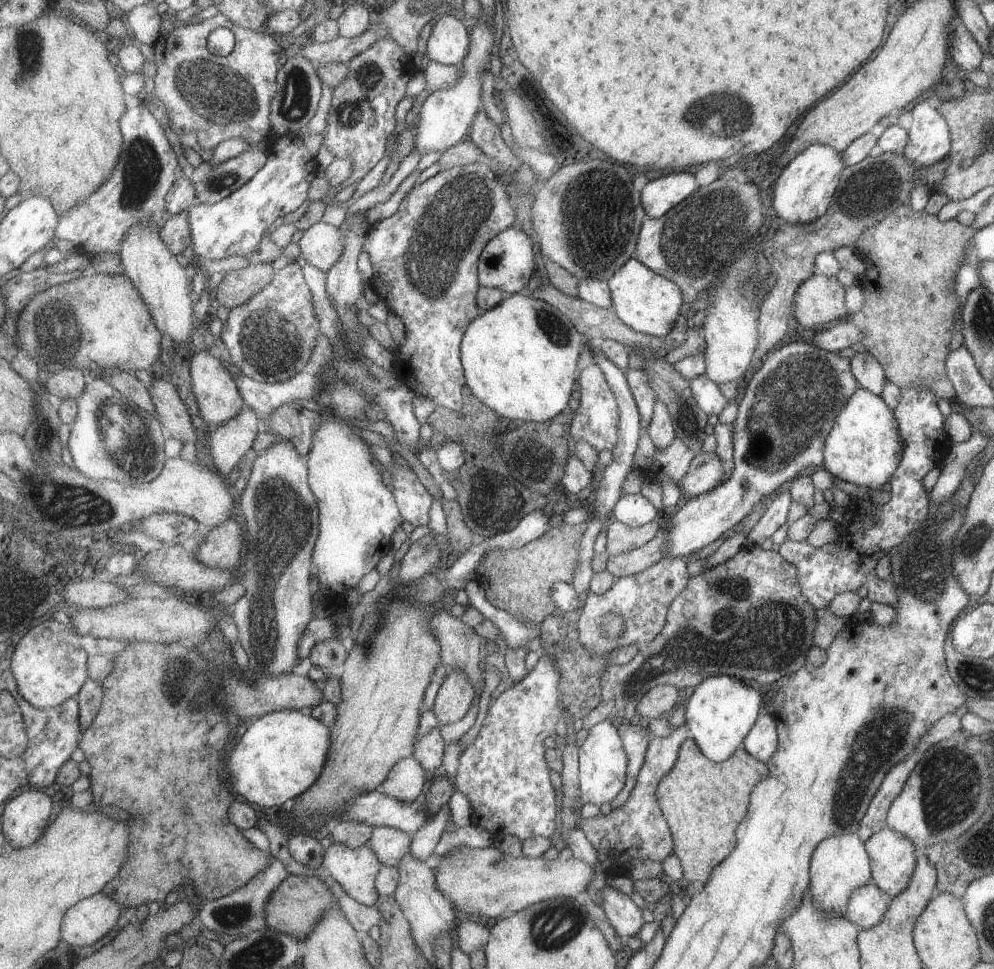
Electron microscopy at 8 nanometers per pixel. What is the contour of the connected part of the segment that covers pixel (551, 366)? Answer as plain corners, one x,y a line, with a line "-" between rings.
527,292
513,294
493,310
473,320
469,324
469,330
465,332
461,350
463,350
467,388
471,388
481,402
493,408
497,416
503,416
509,420
523,420
525,424
549,422
565,414
565,410
573,400
573,392
579,380
577,366
583,354
583,342
585,342
585,336
581,334
581,330
577,330
571,318
563,314
559,308
551,306
545,300
533,298

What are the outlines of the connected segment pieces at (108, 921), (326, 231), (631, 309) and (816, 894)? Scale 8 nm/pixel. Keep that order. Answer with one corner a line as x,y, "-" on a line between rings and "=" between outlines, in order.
97,894
69,908
63,918
63,942
89,950
93,944
101,942
111,930
117,928
117,918
121,918
123,906
107,896
=
319,222
303,234
299,248
303,264
313,264
323,272
329,272
343,254
345,232
333,224
=
633,258
609,280
609,288
615,304
613,310
627,326
655,338
667,338
669,334
673,334
677,320
681,320
681,306
685,304
685,294
677,282
657,274
655,270
645,266
645,262
=
853,832
823,838
817,844
817,848
813,850
813,856
811,856
811,864
809,864
809,878
811,878
809,892
813,894
813,900
817,900
817,904
821,908
825,908
827,912
843,914
845,906
849,902
849,894
857,886
867,884
865,880
869,878
871,858
867,858
865,852
867,850
863,850
863,840

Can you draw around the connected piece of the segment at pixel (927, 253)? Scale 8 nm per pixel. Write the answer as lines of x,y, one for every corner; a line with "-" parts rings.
901,204
875,226
869,226
847,248
865,262
865,274
861,276
861,288
865,304
859,312
851,314
845,322
861,330
861,346
865,354
871,354
883,368
887,382
899,388
929,388
937,400
955,400
955,386
945,372
945,360
949,354
949,342
953,338
953,322
957,312
957,298
953,296
953,278
963,260
965,244
977,230
973,226
961,226
955,220
939,222
937,216
913,210
909,204

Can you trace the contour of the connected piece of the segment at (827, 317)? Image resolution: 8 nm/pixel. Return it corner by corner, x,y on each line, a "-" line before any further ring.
813,272
813,276
797,288
793,308
797,330
801,332
823,328
823,324
843,318
847,310
847,306
843,306
841,284
819,272

